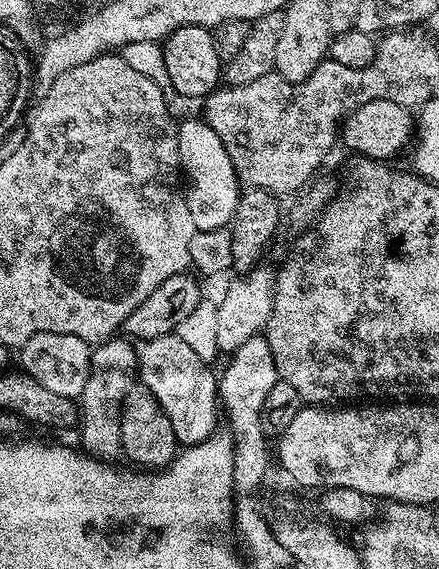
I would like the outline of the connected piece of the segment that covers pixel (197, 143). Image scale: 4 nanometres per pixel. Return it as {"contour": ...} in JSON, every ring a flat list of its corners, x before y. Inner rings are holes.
{"contour":[[201,117,181,119,177,127,178,151,182,157,180,170,188,187,185,191,186,203,192,212,195,231,225,230,238,213,240,183,236,168,221,142,221,136]]}

